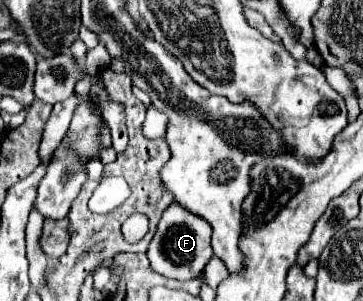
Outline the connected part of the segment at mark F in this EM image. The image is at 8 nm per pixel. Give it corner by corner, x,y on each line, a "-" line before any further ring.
171,203
157,225
157,231
147,249
147,257
151,261
151,267
163,277
173,277
177,281
197,279
203,273
207,261
213,257
211,225
205,223
201,217

